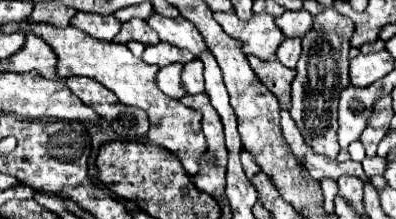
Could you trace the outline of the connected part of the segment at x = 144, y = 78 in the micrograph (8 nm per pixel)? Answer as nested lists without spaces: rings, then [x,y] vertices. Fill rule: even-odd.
[[[29,24],[29,32],[45,40],[57,56],[57,76],[69,78],[69,76],[87,76],[109,88],[121,104],[125,106],[137,106],[147,112],[149,116],[149,132],[147,140],[167,148],[175,156],[179,156],[179,162],[183,164],[185,172],[189,176],[197,174],[199,166],[197,160],[205,152],[205,136],[201,132],[201,114],[185,108],[179,100],[173,100],[165,96],[157,84],[155,84],[155,74],[159,68],[145,64],[141,58],[135,58],[131,50],[125,44],[111,44],[111,42],[101,42],[85,32],[69,26],[69,28],[55,28],[51,24]]]

